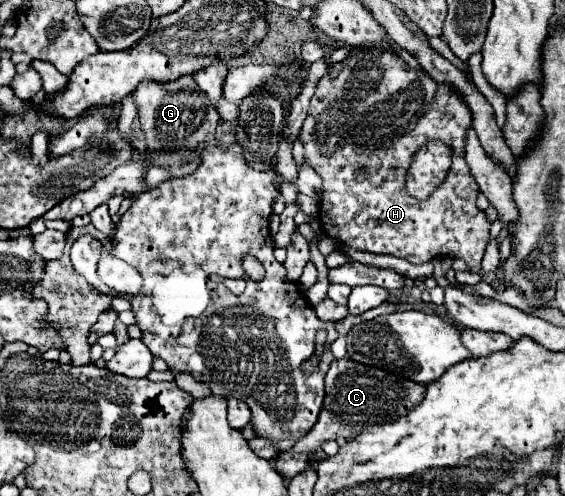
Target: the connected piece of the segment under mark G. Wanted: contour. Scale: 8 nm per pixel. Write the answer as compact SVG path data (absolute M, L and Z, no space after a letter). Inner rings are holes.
M190 76L178 78L170 84L146 82L134 90L134 100L138 108L140 128L144 132L150 152L172 152L180 148L194 148L200 142L208 144L216 140L216 130L220 116L208 96L194 84Z

